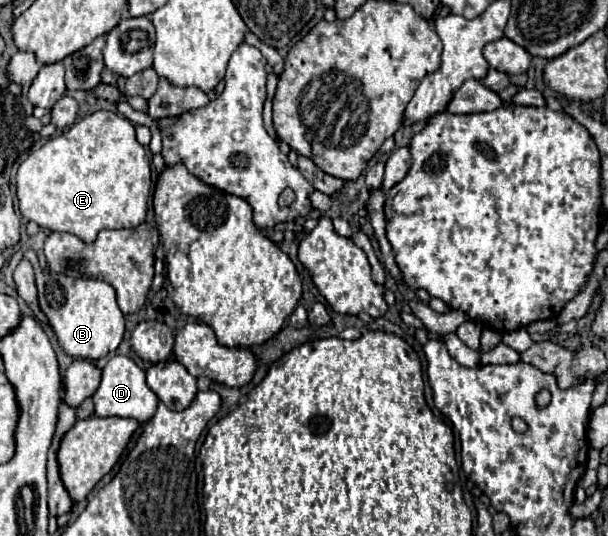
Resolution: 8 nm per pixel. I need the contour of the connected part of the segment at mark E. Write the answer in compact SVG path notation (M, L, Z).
M94 111L78 119L66 131L50 137L40 149L32 151L20 163L16 173L20 213L26 221L34 221L44 229L72 233L86 243L94 243L102 229L136 227L146 219L146 205L150 195L150 159L144 147L136 141L134 125L110 111Z

